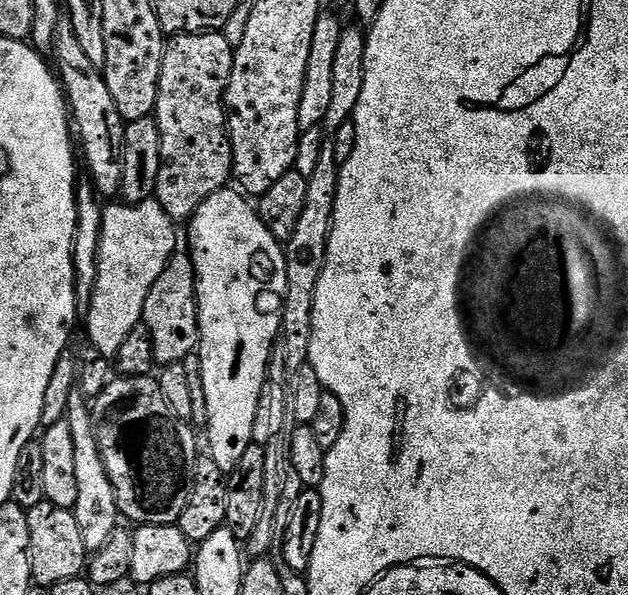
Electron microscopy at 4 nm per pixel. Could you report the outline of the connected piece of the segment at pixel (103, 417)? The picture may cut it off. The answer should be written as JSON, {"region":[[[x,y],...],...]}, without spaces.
{"region":[[[117,376],[108,382],[91,406],[92,424],[100,454],[106,463],[110,483],[114,487],[116,506],[121,514],[141,525],[174,525],[186,511],[188,496],[192,494],[192,478],[196,467],[198,450],[196,437],[187,420],[177,417],[162,395],[162,387],[155,376]]]}

